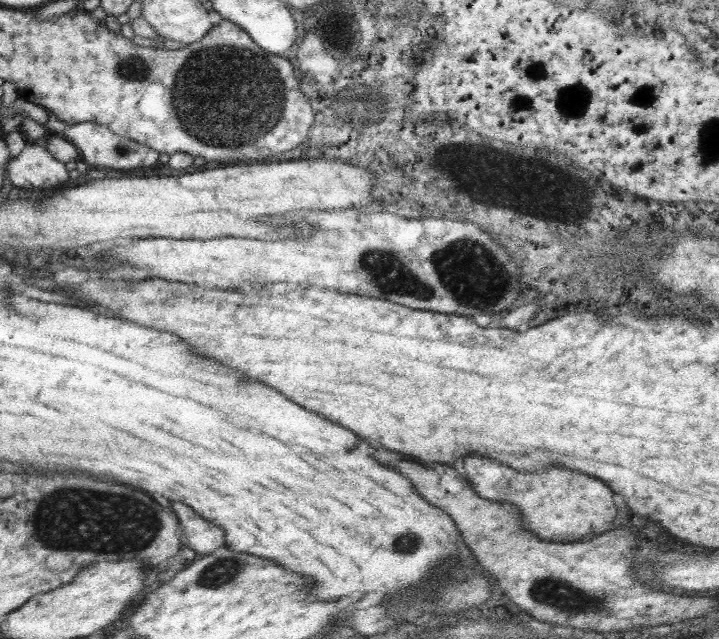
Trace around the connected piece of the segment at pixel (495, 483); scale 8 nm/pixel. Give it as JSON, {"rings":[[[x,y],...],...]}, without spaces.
{"rings":[[[466,456],[464,468],[466,478],[482,498],[494,502],[512,502],[520,510],[526,528],[544,540],[572,542],[586,534],[602,534],[612,530],[612,522],[616,518],[616,504],[612,502],[614,492],[592,476],[556,466],[536,474],[522,474],[502,466],[496,460],[480,456]]]}

